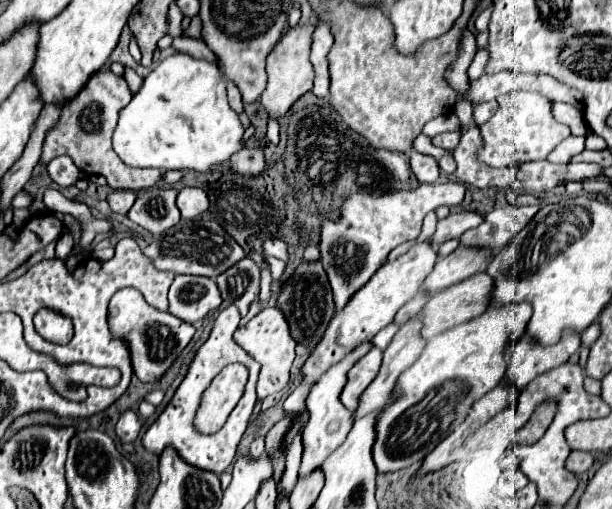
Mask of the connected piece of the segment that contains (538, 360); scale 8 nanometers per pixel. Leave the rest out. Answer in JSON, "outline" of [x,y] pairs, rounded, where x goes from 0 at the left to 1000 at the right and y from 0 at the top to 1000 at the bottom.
{"outline":[[[925,650],[922,666],[902,682],[876,682],[863,662],[853,662],[846,666],[833,697],[824,745],[830,749],[833,760],[856,768],[873,741],[925,713],[928,701],[944,690],[944,682],[948,682],[948,658],[935,650]]]}

